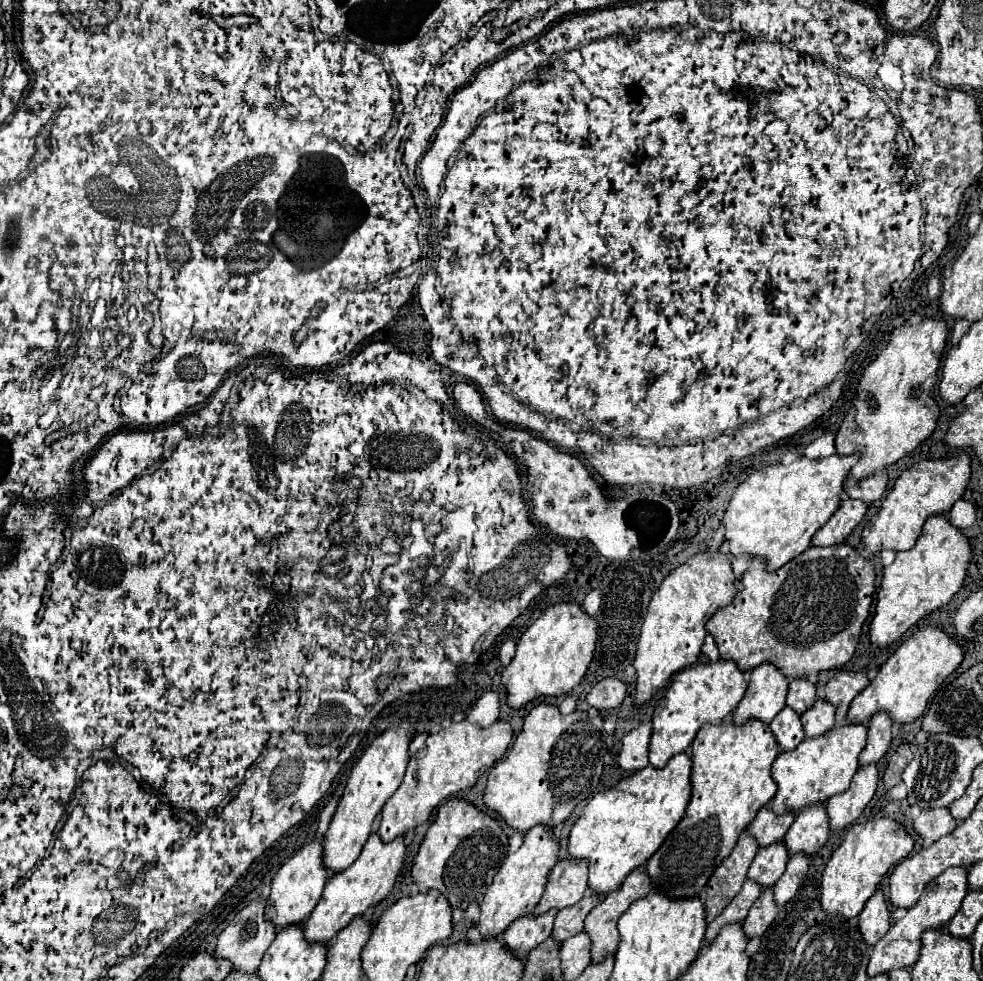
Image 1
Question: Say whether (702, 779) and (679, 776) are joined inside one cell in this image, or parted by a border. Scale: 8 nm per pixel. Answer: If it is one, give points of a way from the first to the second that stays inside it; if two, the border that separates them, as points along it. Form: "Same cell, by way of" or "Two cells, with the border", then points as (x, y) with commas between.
Two cells, with the border (673, 831), (685, 817), (687, 806), (691, 801), (693, 760), (691, 760), (689, 752)

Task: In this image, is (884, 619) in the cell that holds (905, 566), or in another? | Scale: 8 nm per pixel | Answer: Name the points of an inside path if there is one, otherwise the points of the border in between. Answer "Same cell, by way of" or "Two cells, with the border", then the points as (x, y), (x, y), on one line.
Same cell, by way of (906, 596)

